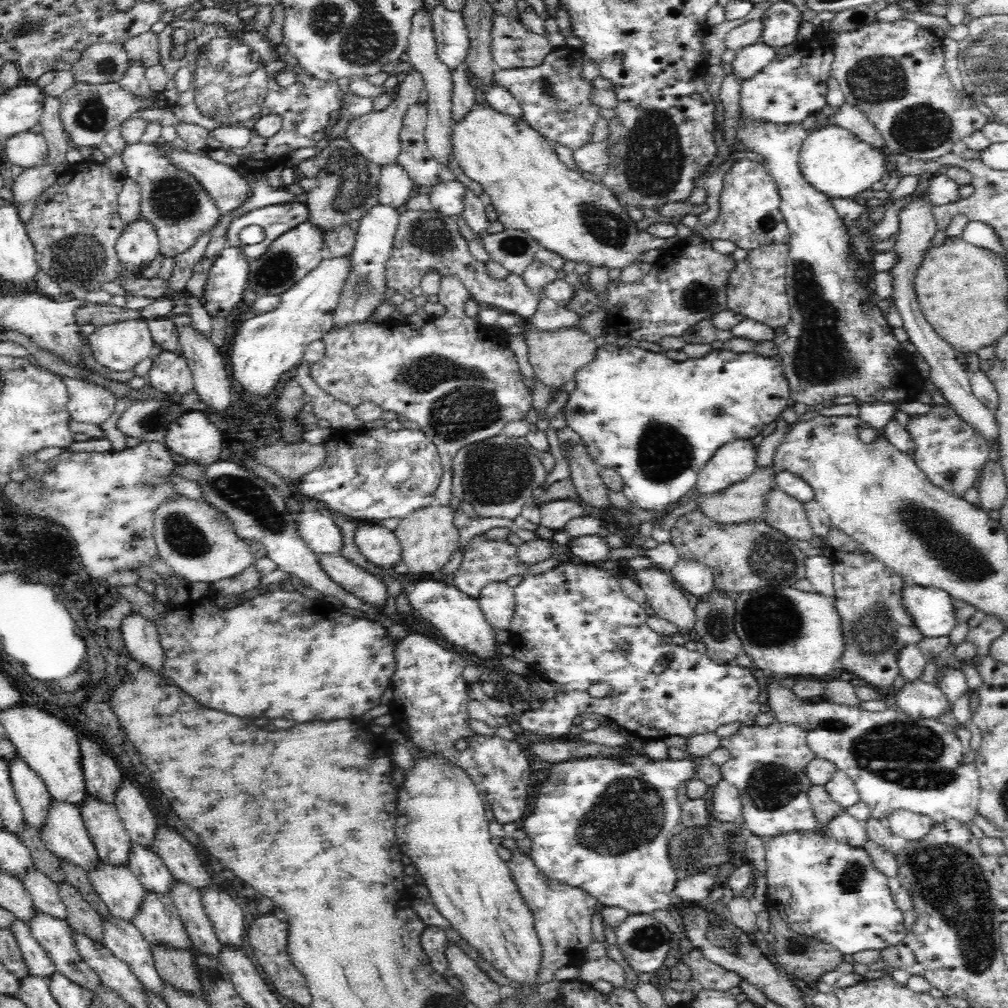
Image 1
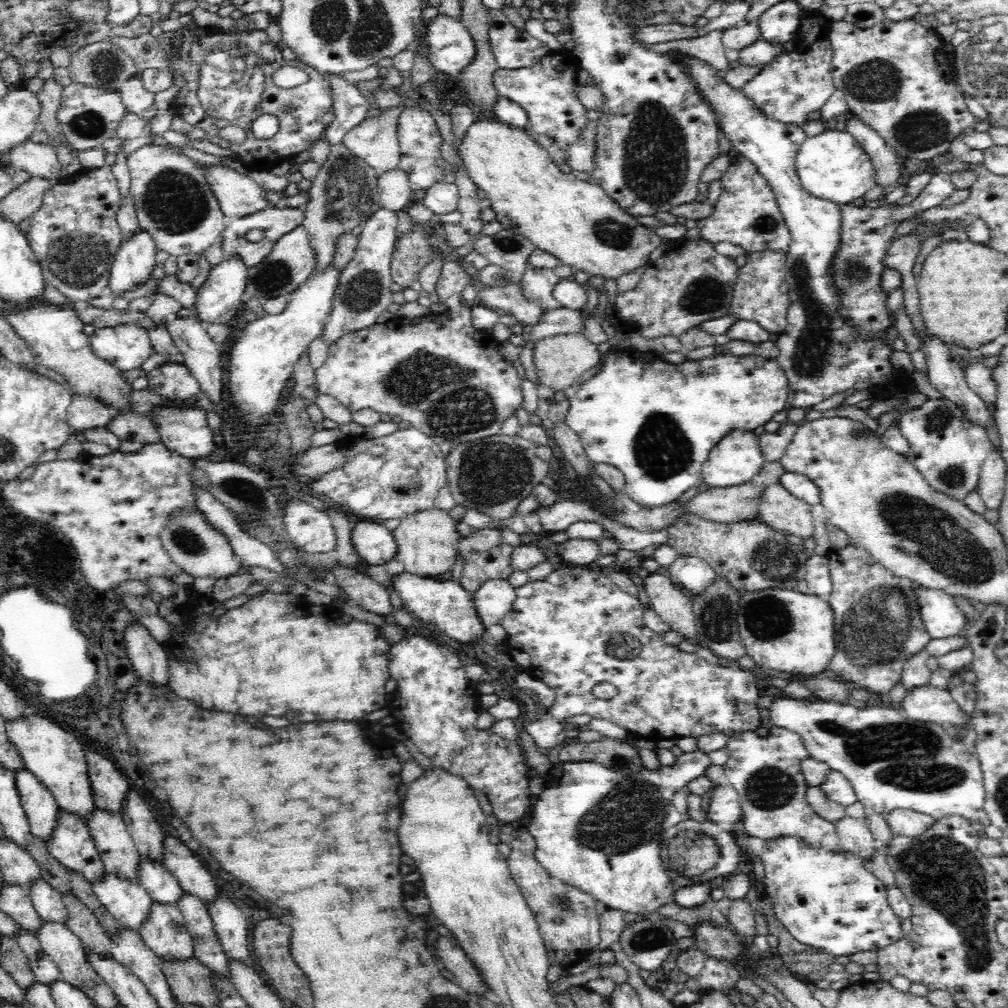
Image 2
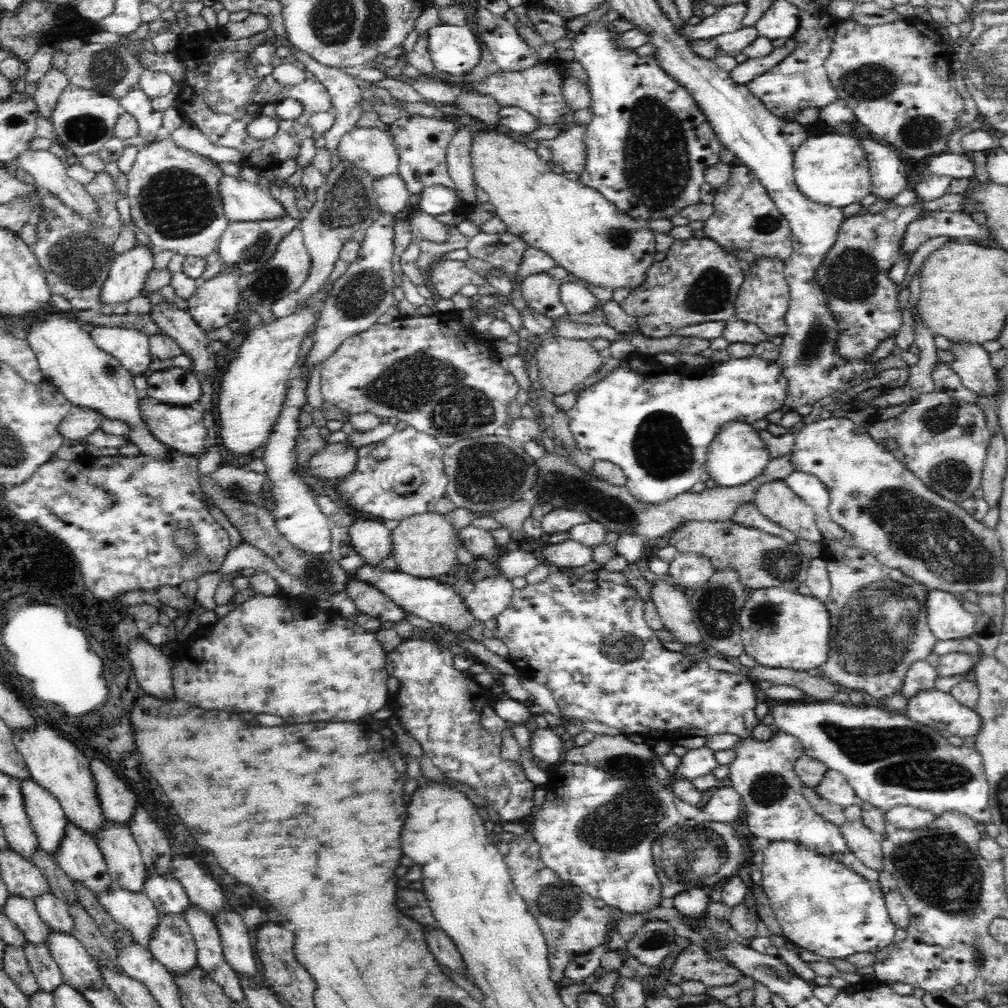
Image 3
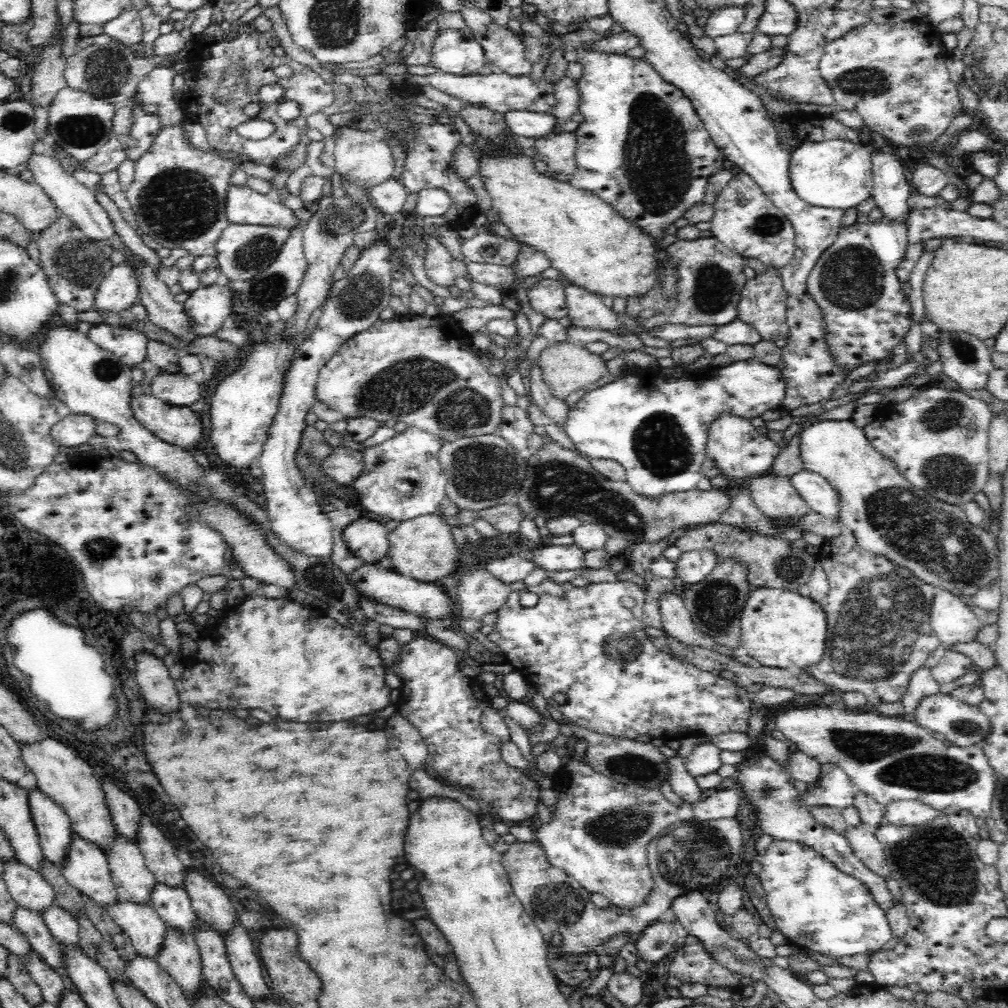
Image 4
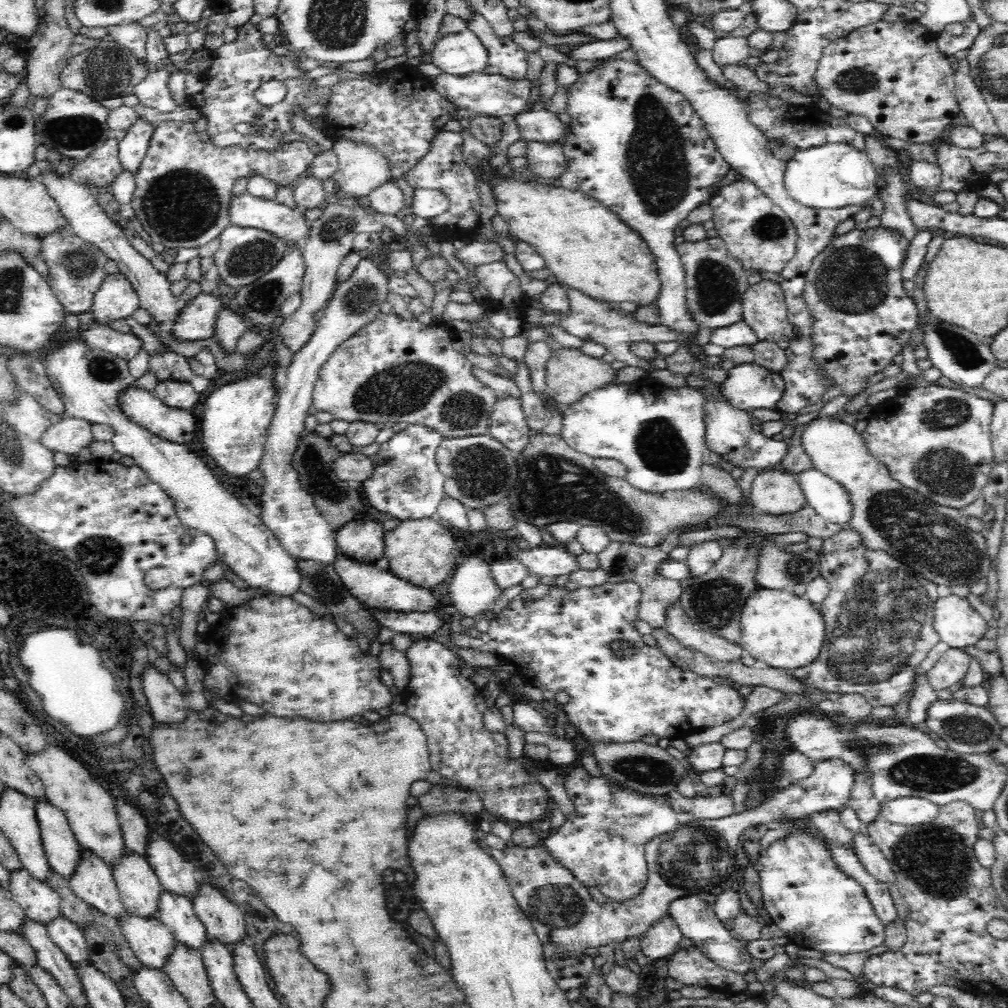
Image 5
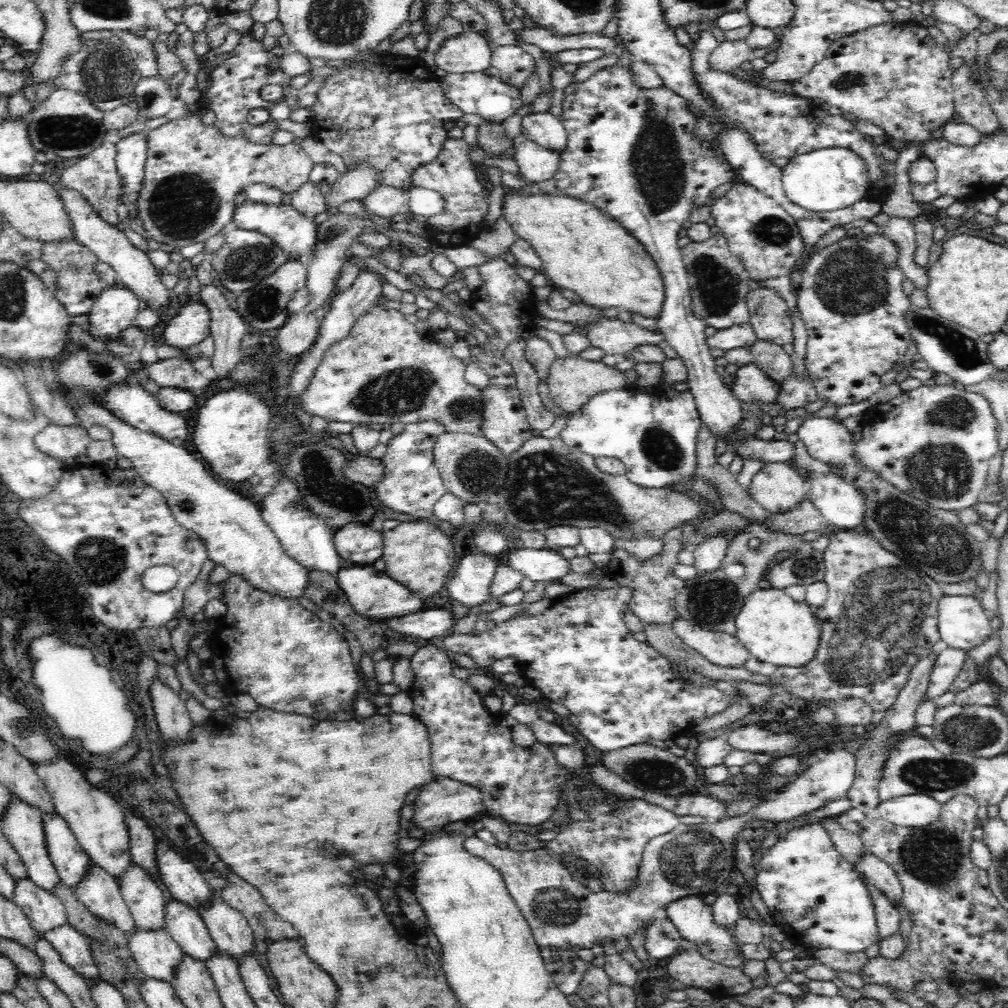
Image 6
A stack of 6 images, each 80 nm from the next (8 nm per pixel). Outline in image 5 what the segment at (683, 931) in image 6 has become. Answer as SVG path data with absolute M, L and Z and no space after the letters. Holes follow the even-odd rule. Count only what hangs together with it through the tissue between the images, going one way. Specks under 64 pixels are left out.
M690 895L674 900L670 904L668 916L674 919L682 934L686 938L690 938L706 957L726 970L739 972L743 975L749 970L754 970L754 972L760 970L765 963L765 960L750 956L746 941L732 938L730 929L727 929L716 917L714 906L708 904L704 897Z

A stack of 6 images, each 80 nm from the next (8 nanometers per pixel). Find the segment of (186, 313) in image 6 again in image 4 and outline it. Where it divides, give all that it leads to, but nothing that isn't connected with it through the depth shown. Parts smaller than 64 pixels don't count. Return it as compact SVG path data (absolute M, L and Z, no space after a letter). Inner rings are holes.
M228 280L218 281L212 286L201 287L193 291L190 297L183 304L187 312L187 319L192 335L200 337L212 336L223 326L226 320L231 320L232 299L234 290Z

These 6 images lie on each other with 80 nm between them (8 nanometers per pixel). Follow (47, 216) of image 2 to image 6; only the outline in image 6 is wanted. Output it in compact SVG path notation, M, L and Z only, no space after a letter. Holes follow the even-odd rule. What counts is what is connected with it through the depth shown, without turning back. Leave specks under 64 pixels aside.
M74 239L73 242L43 243L40 259L49 265L50 269L57 272L56 288L53 288L53 294L63 305L67 314L71 318L89 315L94 303L101 297L104 290L98 273L94 271L94 266L99 261L98 258L95 258L88 248Z

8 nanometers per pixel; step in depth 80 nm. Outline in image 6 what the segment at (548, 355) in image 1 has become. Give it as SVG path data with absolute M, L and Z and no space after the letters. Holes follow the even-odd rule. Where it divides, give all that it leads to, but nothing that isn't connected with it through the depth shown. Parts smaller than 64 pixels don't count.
M578 355L556 358L549 368L549 374L545 381L548 384L550 398L557 406L565 410L565 414L578 412L590 399L601 395L602 392L622 390L629 386L626 383L624 372L616 367L606 366L602 361L584 360Z

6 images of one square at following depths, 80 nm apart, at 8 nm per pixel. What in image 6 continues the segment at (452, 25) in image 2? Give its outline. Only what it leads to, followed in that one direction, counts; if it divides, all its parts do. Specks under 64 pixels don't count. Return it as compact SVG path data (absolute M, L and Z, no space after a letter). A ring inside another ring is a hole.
M463 30L455 37L446 39L440 44L439 49L434 53L431 62L435 67L446 70L448 73L464 74L471 72L484 72L491 66L493 51L489 47L488 40L480 33L472 30Z

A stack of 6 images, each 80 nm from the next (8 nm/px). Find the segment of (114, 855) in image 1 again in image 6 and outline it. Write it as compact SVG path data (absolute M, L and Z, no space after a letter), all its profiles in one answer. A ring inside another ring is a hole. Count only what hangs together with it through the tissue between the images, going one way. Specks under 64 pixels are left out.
M134 863L118 881L121 895L129 906L136 927L142 928L144 932L164 931L167 902L164 900L162 889L154 882L154 878Z

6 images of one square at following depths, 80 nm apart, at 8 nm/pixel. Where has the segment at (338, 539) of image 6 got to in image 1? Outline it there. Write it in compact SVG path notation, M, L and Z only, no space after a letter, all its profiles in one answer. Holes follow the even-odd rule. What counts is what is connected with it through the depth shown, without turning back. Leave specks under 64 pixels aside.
M367 523L355 530L355 544L365 558L380 569L393 569L402 560L402 547L394 531L380 523Z

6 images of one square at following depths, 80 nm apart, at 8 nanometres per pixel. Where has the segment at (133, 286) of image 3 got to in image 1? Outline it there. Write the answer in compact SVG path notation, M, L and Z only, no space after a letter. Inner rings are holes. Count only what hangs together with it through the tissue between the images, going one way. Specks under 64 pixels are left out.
M139 216L126 225L115 244L119 258L118 281L139 276L139 272L149 267L160 256L158 233L148 219Z

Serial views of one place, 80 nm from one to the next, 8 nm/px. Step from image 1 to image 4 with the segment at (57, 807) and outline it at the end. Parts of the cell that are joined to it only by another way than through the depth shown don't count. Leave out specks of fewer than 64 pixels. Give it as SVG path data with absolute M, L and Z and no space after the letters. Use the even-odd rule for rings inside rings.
M77 835L72 836L68 851L61 871L70 886L100 907L116 906L117 888L106 855Z

